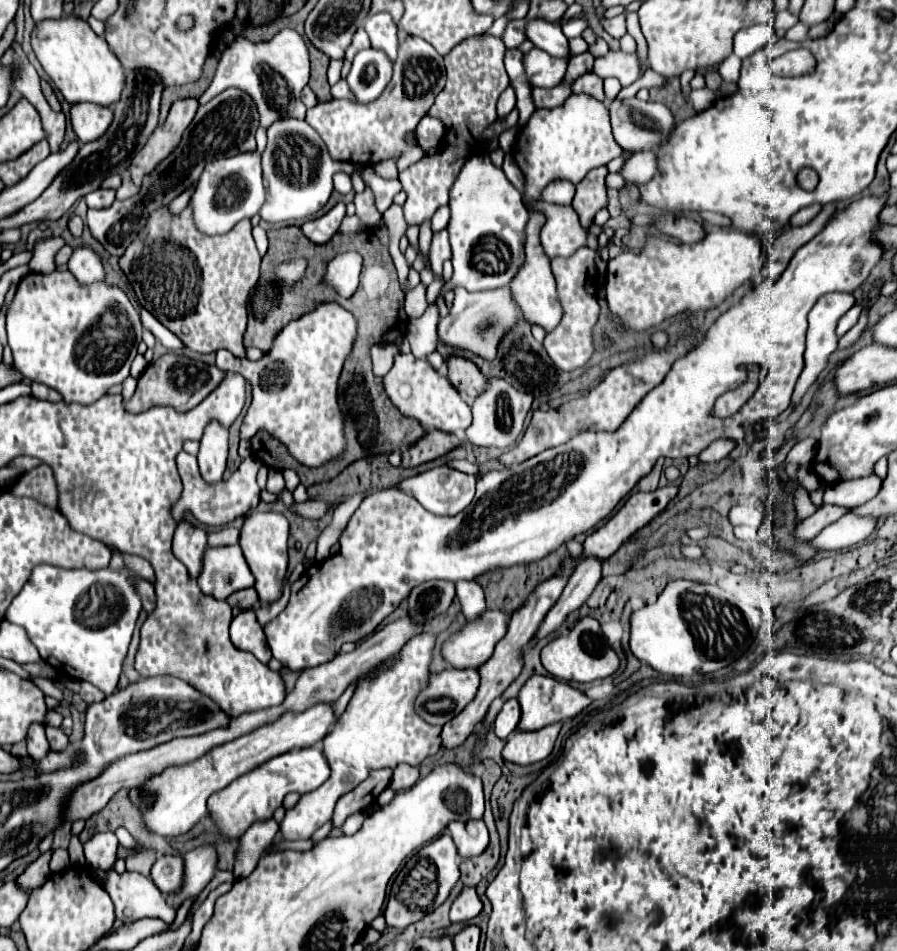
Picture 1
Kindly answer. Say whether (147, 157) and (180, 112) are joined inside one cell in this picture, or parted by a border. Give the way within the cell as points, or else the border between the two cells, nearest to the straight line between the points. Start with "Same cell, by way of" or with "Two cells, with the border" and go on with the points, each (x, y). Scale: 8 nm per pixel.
Same cell, by way of (169, 136)

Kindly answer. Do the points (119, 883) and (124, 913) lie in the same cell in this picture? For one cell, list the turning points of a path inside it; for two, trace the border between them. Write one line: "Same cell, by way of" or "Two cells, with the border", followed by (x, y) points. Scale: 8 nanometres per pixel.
Same cell, by way of (128, 910)

